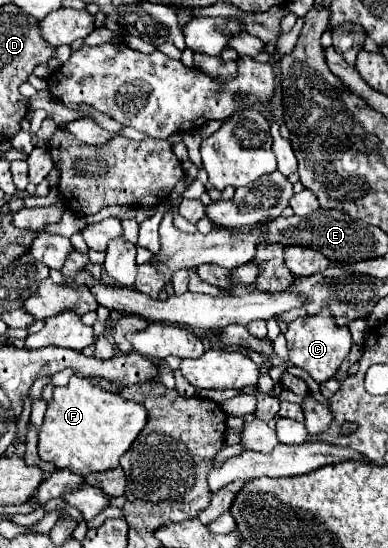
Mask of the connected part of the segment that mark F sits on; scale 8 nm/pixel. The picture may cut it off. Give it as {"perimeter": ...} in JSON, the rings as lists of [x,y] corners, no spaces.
{"perimeter":[[[73,375],[65,387],[53,389],[53,397],[47,405],[45,419],[39,429],[39,457],[43,461],[53,463],[57,469],[69,469],[83,477],[93,471],[107,471],[119,465],[119,457],[131,447],[131,443],[145,425],[147,425],[147,411],[141,403],[125,401],[121,395],[113,395],[97,385],[91,385],[85,377]]]}

